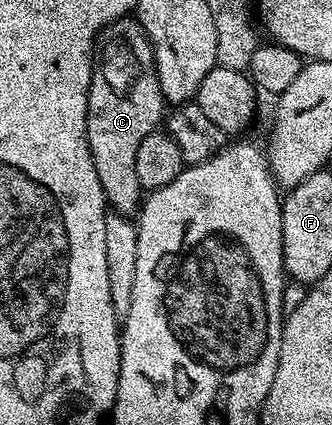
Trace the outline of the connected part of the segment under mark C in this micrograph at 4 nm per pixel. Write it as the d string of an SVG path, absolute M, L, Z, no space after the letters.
M132 16L120 17L115 23L108 25L99 35L95 46L93 78L87 99L87 143L91 151L91 159L95 163L95 175L99 175L99 183L105 192L108 208L114 213L133 215L138 212L143 201L143 190L139 183L139 175L135 172L135 155L139 152L139 143L147 139L147 135L158 132L160 123L167 113L167 102L161 93L161 84L157 78L153 48L147 34L142 33L141 24Z

